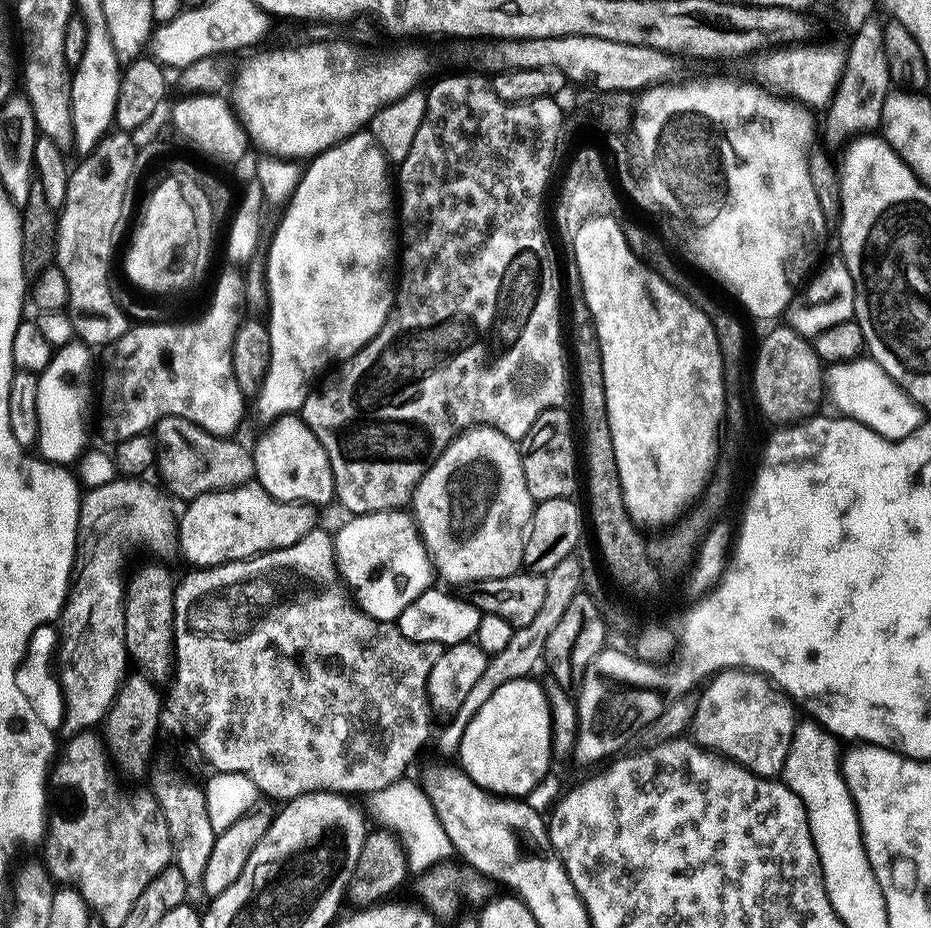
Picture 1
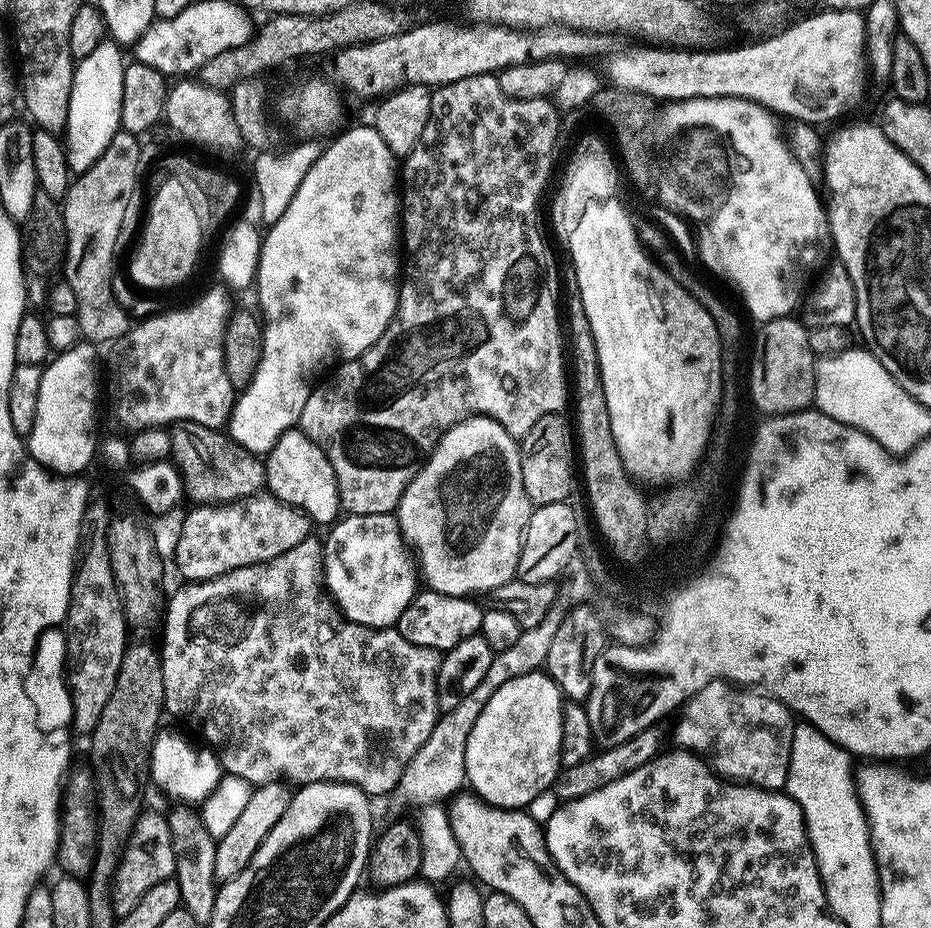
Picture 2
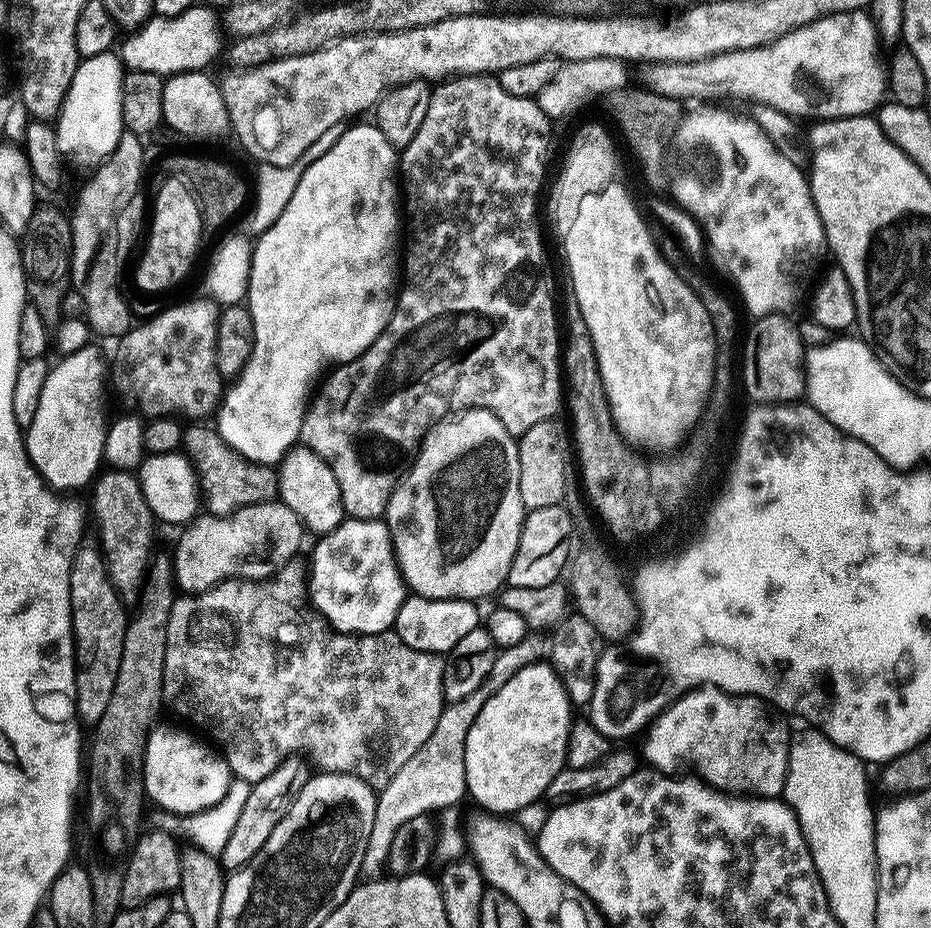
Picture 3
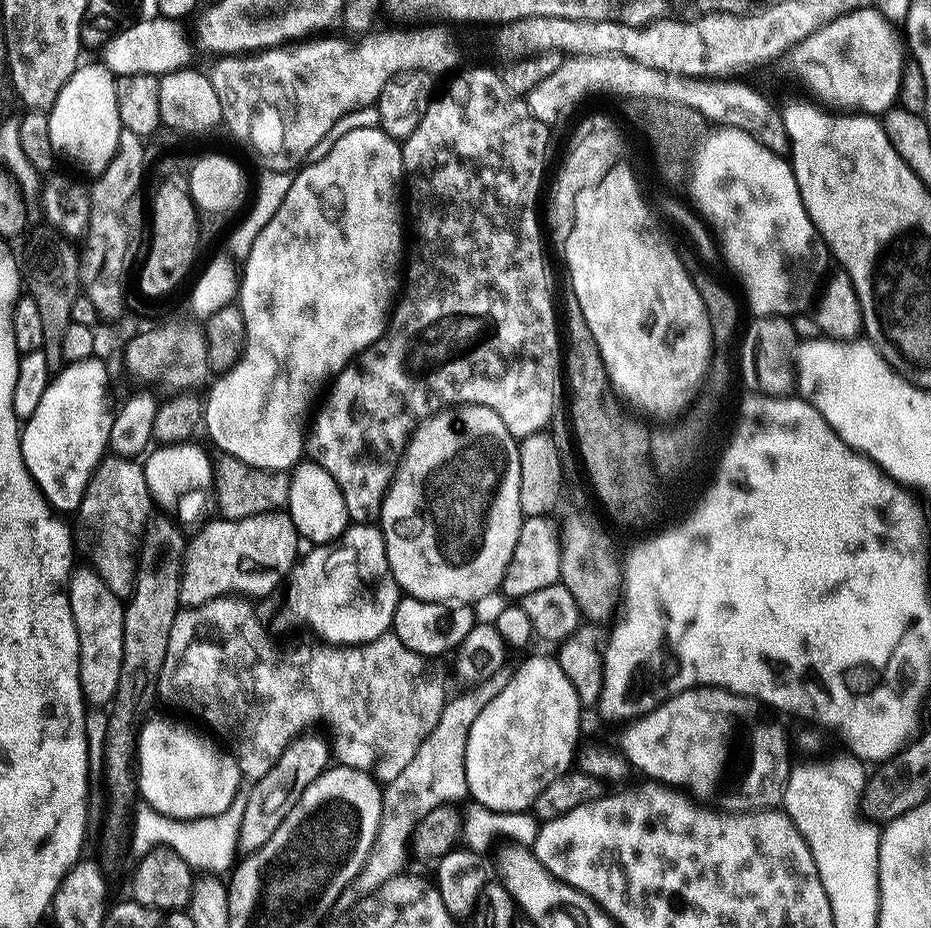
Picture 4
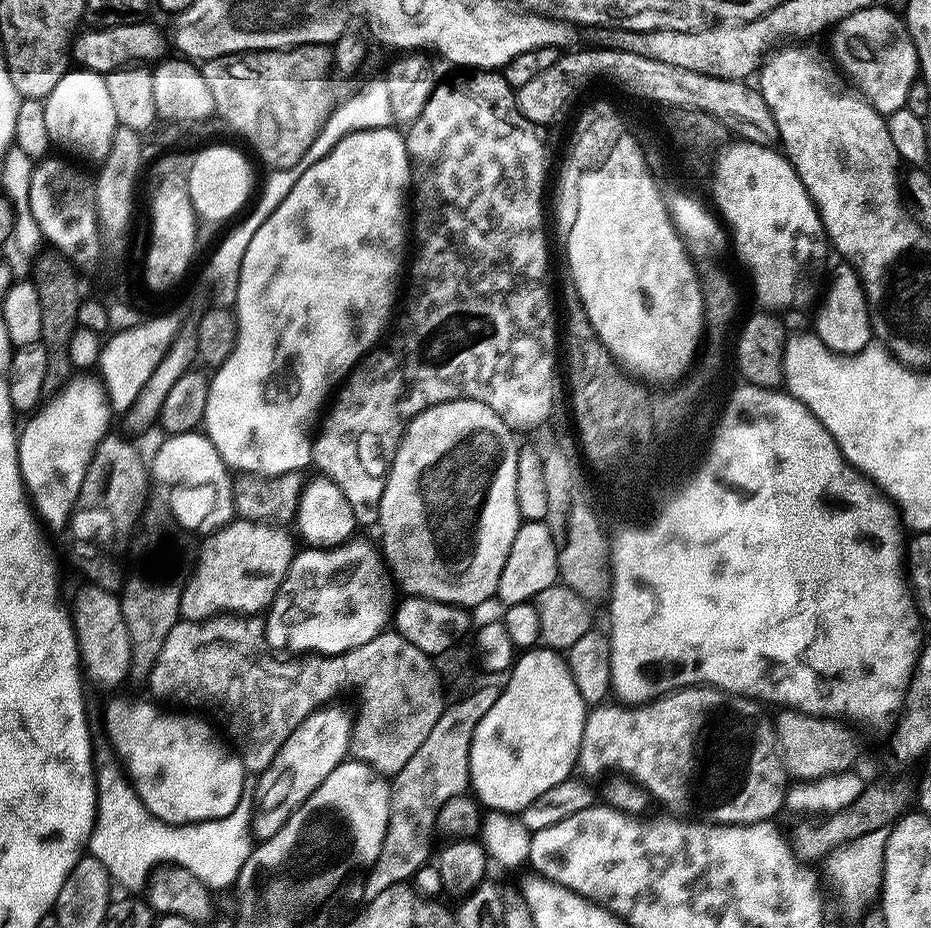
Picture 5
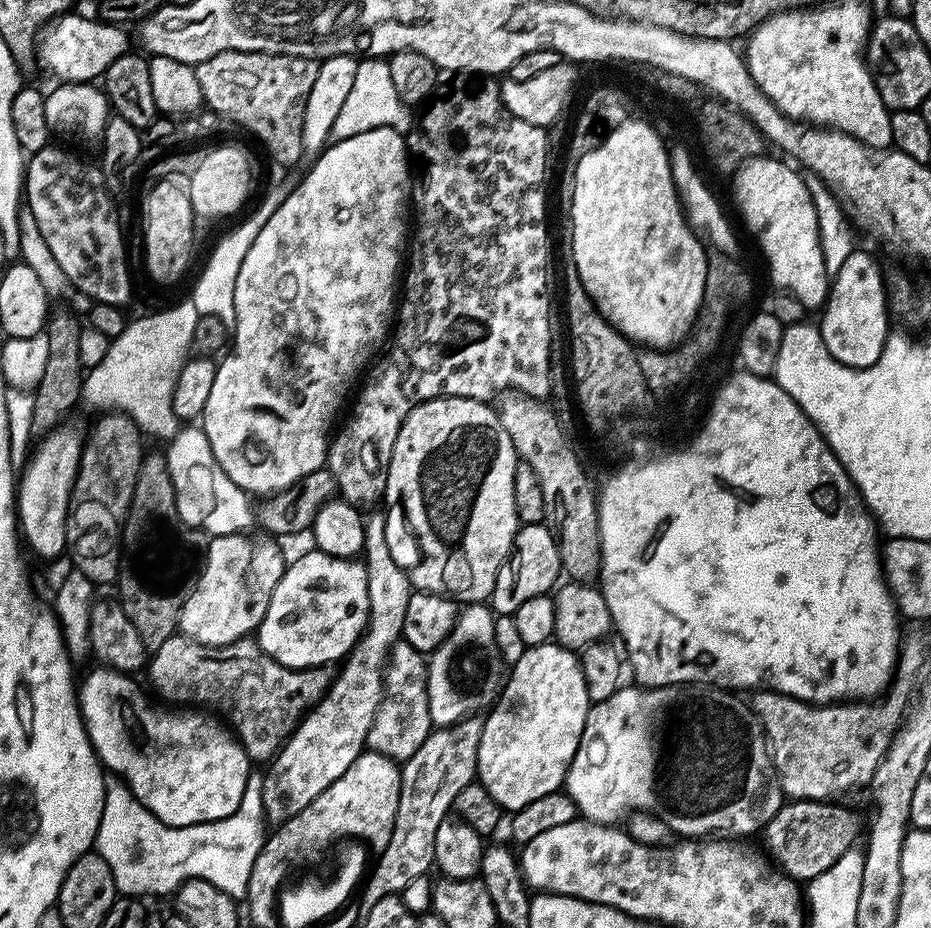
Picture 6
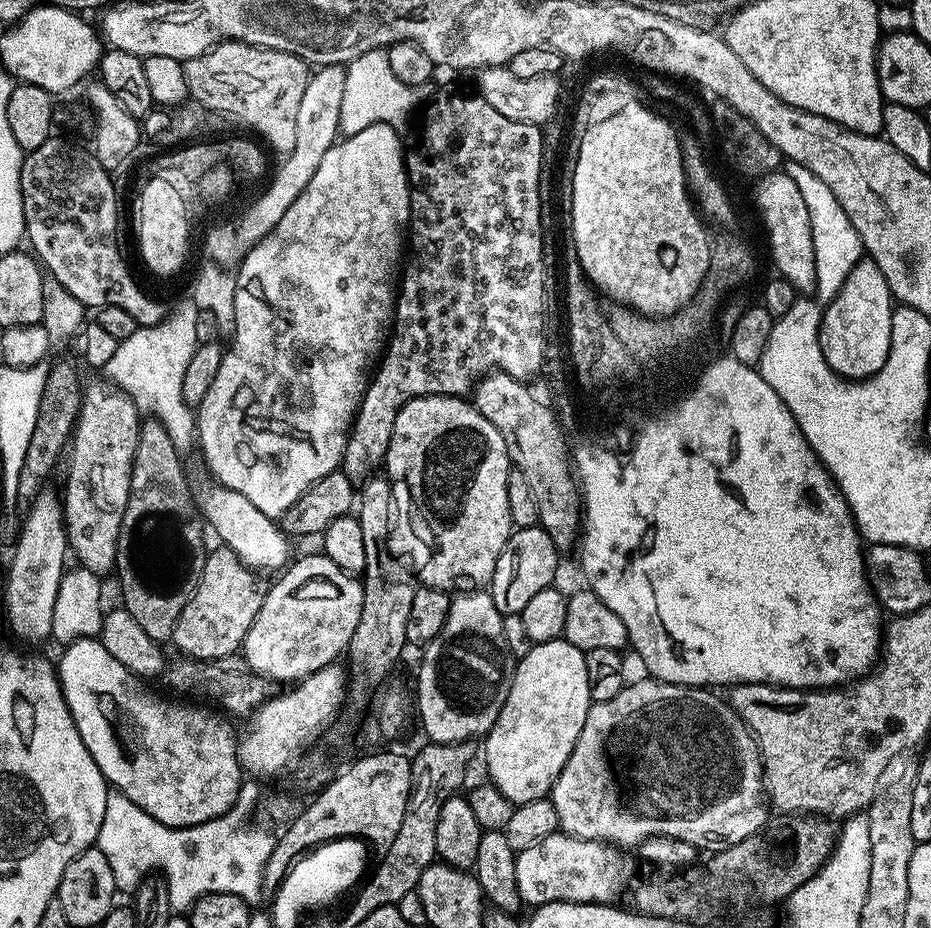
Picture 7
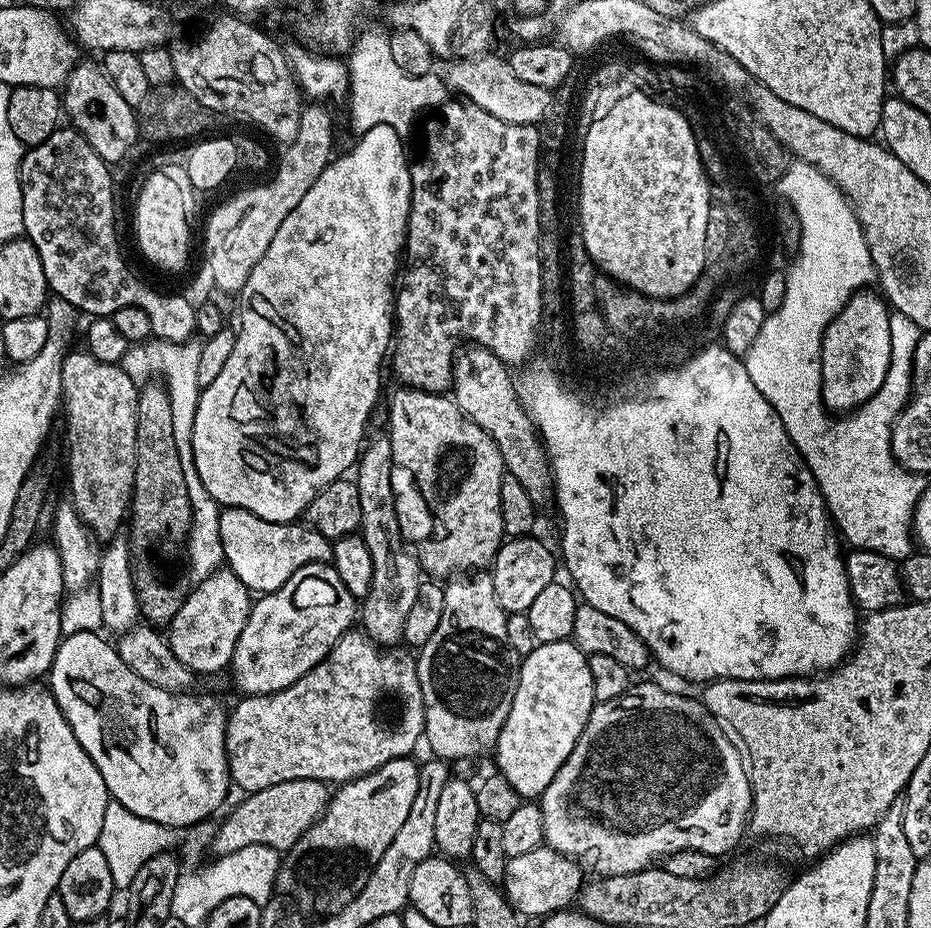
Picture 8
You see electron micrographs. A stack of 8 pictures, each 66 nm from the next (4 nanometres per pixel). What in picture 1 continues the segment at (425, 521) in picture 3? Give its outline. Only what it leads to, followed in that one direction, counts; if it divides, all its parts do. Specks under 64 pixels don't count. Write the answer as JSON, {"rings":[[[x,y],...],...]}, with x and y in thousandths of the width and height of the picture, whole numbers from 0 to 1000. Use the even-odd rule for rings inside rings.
{"rings":[[[512,459],[490,470],[458,506],[443,530],[440,555],[460,593],[467,620],[481,629],[515,631],[521,625],[544,623],[560,615],[563,580],[571,561],[573,546],[569,528],[565,528],[565,511],[561,511],[557,482],[535,462]]]}

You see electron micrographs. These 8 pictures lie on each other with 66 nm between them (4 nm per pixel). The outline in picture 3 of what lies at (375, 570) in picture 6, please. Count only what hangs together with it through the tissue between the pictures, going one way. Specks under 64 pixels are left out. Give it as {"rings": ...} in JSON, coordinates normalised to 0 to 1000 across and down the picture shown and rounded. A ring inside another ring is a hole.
{"rings":[[[325,814],[309,815],[293,832],[286,834],[286,838],[271,846],[269,856],[264,860],[264,869],[260,869],[260,877],[256,877],[256,886],[251,886],[251,894],[247,897],[247,903],[243,905],[243,912],[234,923],[242,936],[252,938],[264,933],[269,925],[273,925],[273,920],[277,920],[277,916],[286,912],[286,903],[294,899],[294,890],[303,886],[316,860],[333,839],[331,823],[323,815]]]}

